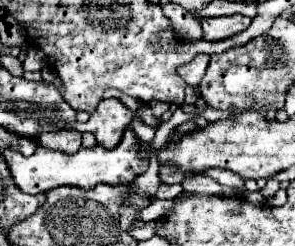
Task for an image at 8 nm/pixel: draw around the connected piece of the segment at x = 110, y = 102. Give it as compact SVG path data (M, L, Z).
M103 99L91 119L87 123L79 123L79 131L93 133L101 147L111 149L121 141L121 135L129 127L131 119L133 111L119 99Z

